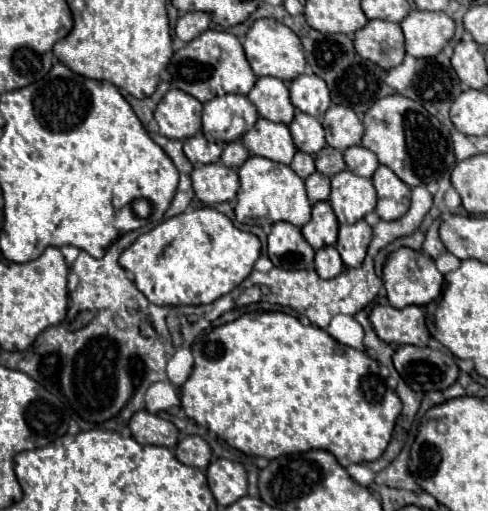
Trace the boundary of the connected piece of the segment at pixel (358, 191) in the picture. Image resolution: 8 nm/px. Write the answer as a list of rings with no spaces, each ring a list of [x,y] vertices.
[[[343,170],[331,178],[329,204],[341,224],[355,224],[375,210],[377,194],[369,178]]]

